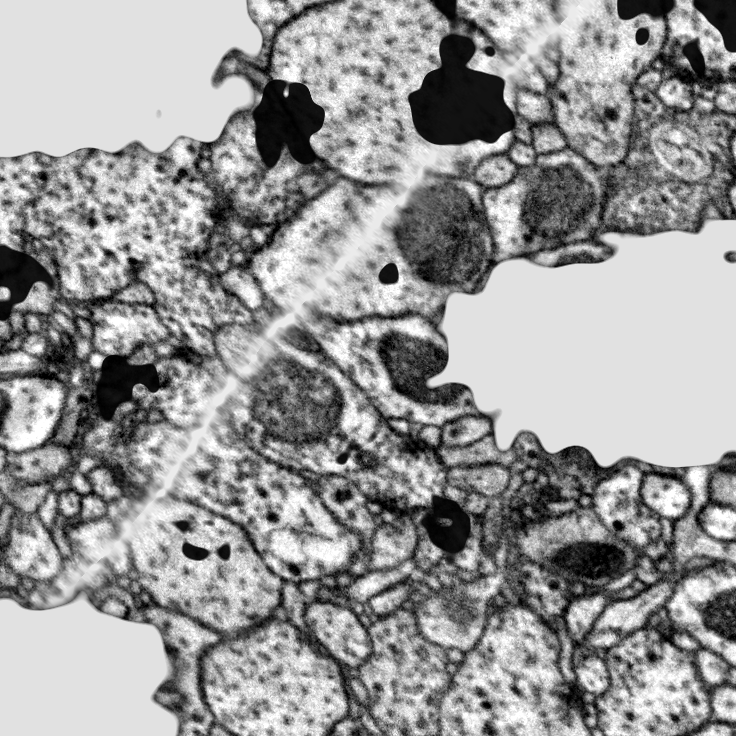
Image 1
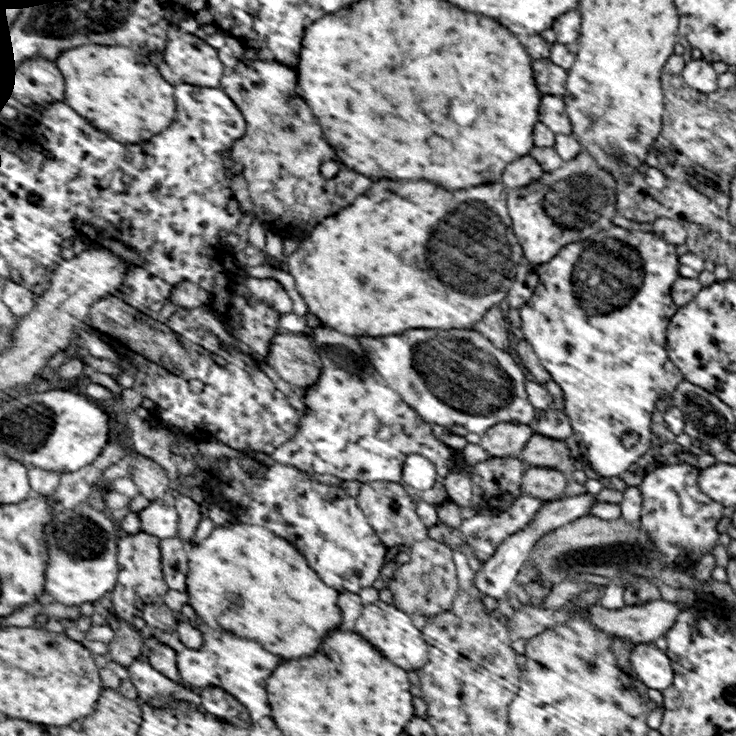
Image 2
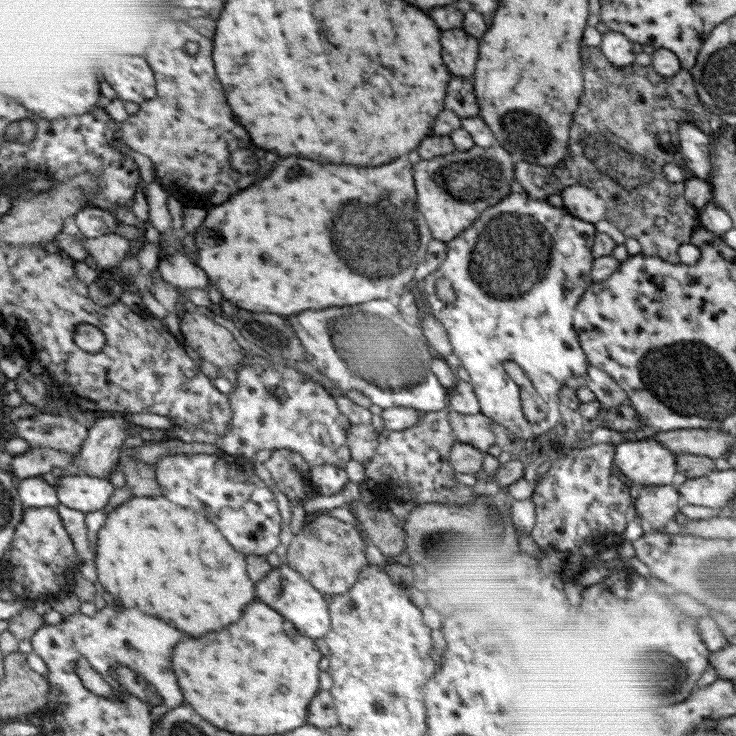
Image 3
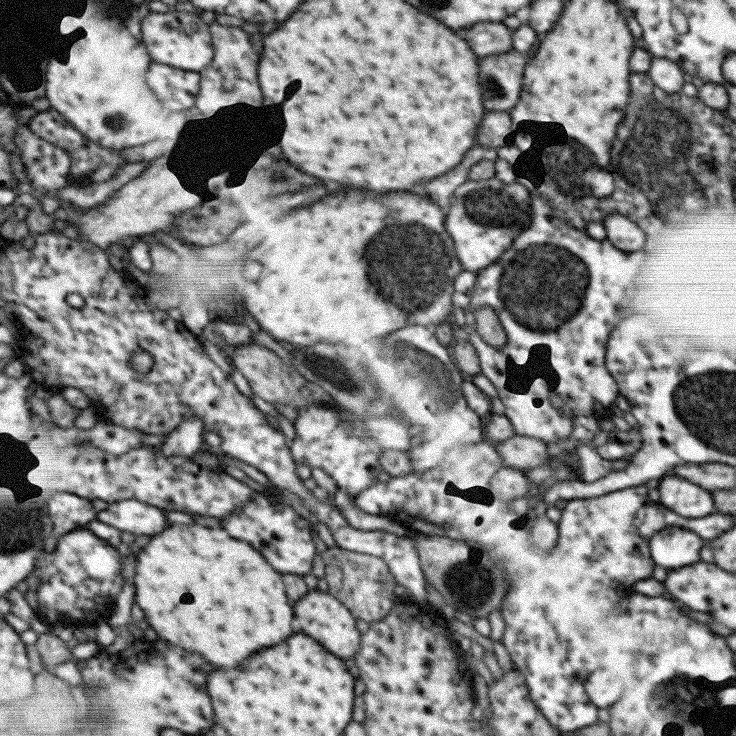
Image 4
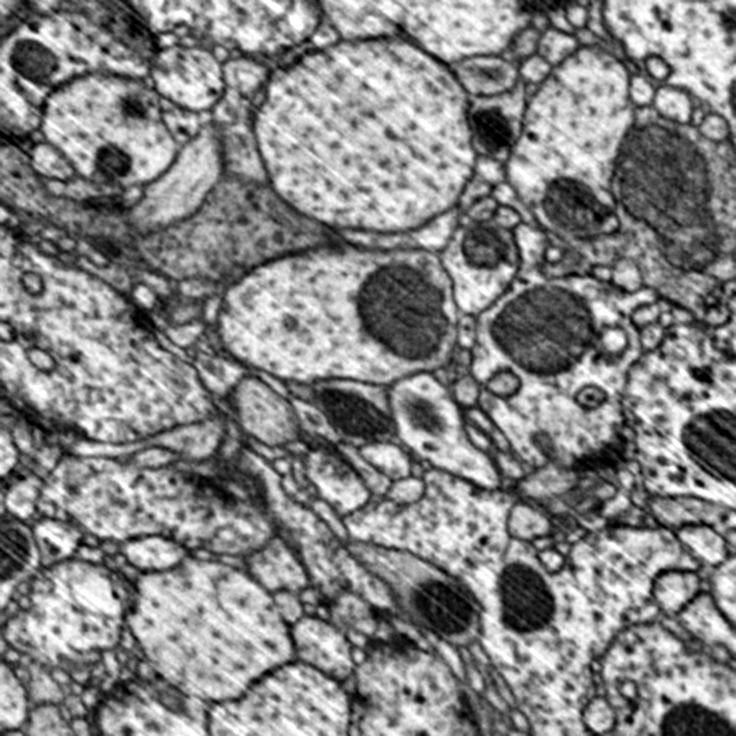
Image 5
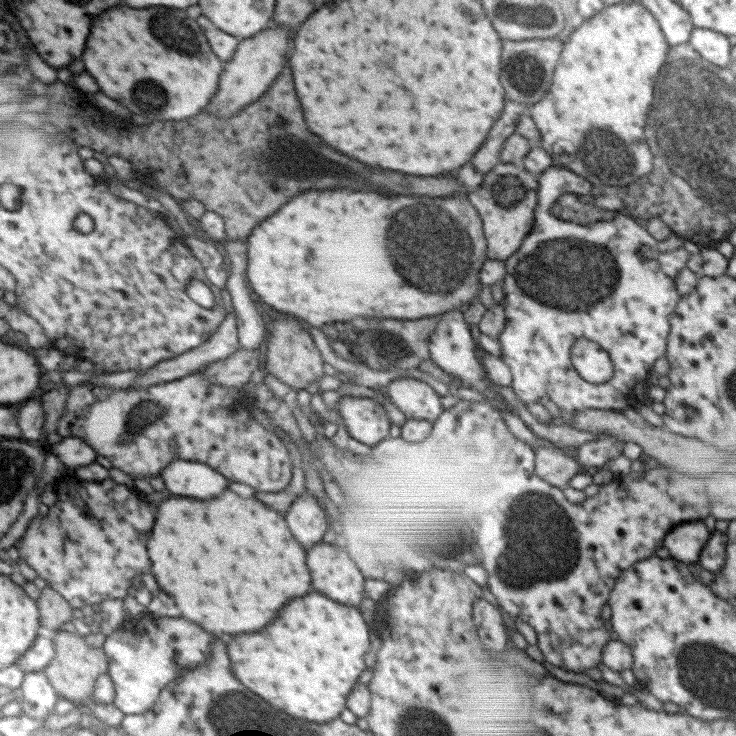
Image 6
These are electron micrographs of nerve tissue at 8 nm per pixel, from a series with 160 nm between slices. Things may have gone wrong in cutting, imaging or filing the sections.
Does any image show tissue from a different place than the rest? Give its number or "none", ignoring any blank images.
none

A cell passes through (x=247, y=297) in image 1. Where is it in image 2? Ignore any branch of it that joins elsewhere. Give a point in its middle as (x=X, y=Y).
(x=268, y=290)

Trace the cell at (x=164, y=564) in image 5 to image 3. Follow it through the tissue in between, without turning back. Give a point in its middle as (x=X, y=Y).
(x=88, y=494)

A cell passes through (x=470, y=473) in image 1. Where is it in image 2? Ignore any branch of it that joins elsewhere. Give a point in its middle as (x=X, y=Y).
(x=545, y=485)

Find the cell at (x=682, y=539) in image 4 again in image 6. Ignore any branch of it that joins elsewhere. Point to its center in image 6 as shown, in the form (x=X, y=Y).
(x=686, y=545)

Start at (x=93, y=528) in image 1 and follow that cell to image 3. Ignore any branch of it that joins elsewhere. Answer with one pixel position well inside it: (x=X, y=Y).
(x=43, y=561)

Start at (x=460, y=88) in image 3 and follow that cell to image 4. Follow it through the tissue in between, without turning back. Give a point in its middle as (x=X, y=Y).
(x=496, y=133)

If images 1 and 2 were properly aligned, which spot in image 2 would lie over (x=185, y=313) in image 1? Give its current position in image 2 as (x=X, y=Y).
(x=233, y=320)

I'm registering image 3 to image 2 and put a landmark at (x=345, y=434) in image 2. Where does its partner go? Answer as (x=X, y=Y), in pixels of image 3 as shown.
(x=255, y=406)

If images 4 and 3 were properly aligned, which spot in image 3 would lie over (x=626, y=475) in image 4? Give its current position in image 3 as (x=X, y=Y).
(x=593, y=443)

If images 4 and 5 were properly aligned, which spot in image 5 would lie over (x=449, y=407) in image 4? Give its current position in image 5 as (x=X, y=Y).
(x=457, y=444)

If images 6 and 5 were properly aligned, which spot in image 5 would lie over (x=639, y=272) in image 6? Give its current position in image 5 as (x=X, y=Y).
(x=609, y=327)

